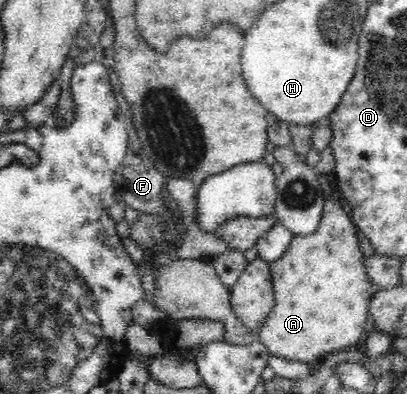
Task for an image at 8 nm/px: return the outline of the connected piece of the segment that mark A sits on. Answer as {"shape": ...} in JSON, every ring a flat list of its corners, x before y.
{"shape":[[340,197,326,198,321,216,314,232,305,236,295,235,283,256,269,265,275,302,272,313,258,328,258,337,274,357,306,363,325,358,331,352,358,348,364,340,370,301,376,288,364,265,365,256,360,251,358,229]]}

